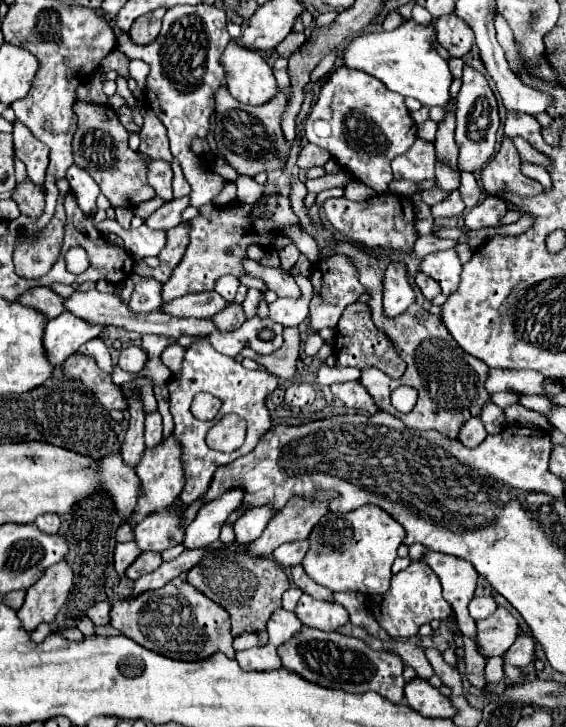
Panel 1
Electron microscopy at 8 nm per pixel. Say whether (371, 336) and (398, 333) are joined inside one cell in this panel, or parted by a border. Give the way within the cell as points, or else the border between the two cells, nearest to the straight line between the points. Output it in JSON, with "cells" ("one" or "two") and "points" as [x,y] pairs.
{"cells":"two","points":[[406,372],[407,364],[398,354],[394,343],[388,338],[387,334],[376,328],[368,303]]}

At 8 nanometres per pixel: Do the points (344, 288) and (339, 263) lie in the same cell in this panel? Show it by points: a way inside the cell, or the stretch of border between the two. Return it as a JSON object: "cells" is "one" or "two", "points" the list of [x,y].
{"cells":"one","points":[[348,275]]}

